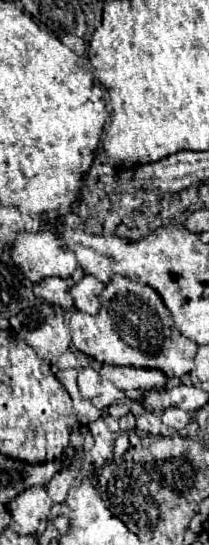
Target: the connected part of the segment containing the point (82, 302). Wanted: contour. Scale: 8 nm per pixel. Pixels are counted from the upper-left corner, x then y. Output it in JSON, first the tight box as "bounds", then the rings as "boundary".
{"bounds":[69,275,105,315],"boundary":[[[85,275],[81,281],[77,281],[69,291],[73,297],[73,305],[75,309],[95,315],[99,311],[99,293],[105,285],[95,279],[93,275]]]}

